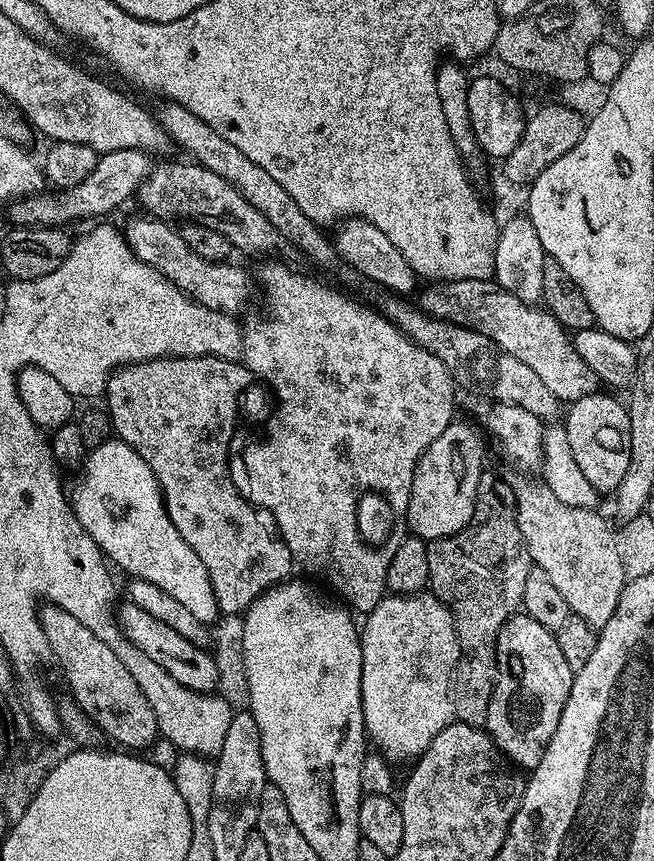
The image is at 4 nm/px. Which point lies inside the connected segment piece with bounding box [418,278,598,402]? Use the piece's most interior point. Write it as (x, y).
(531, 334)

